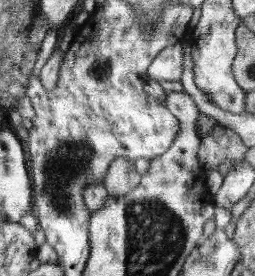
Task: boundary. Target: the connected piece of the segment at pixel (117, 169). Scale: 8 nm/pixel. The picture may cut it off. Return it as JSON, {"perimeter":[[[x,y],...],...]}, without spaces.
{"perimeter":[[[116,158],[110,165],[103,183],[107,195],[124,195],[140,182],[141,175],[136,171],[134,162],[126,158]]]}

